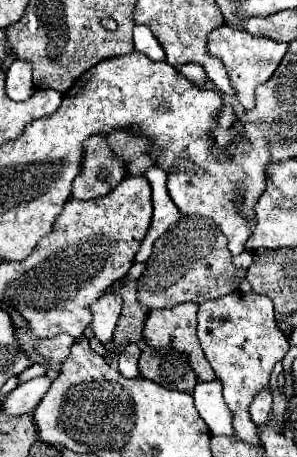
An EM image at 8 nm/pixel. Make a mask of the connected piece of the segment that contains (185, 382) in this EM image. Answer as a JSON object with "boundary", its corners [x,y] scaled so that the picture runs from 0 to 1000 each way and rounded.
{"boundary":[[[478,757],[465,805],[471,823],[519,832],[525,840],[572,853],[646,862],[653,845],[667,840],[667,827],[640,805],[633,783],[579,761],[519,766],[505,757]]]}

